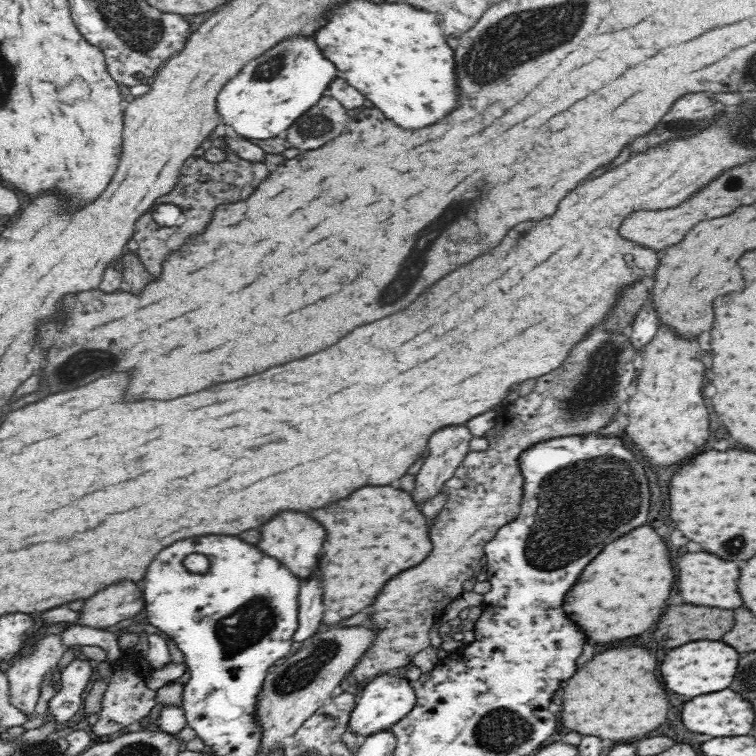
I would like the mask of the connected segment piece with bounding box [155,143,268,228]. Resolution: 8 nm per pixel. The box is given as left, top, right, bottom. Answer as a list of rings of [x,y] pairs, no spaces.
[[[224,143],[220,148],[225,152],[225,158],[220,163],[211,163],[204,158],[193,156],[185,160],[179,170],[173,190],[158,197],[155,204],[176,204],[185,213],[184,220],[188,224],[198,222],[198,226],[204,228],[206,222],[210,222],[212,208],[226,204],[226,202],[248,198],[256,190],[256,186],[268,176],[266,168],[258,162],[252,163],[240,158],[228,143]]]

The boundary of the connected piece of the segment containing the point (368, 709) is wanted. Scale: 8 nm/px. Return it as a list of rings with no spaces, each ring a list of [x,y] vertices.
[[[393,673],[378,675],[365,682],[357,690],[355,707],[350,714],[349,726],[353,728],[354,732],[365,737],[376,734],[380,730],[391,730],[391,727],[398,723],[398,719],[405,717],[413,709],[416,702],[414,687],[406,677]]]

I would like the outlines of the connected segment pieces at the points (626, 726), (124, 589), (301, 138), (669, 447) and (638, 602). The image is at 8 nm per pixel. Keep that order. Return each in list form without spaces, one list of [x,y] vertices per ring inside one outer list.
[[[624,644],[604,650],[582,664],[568,684],[566,692],[562,692],[562,723],[582,736],[598,736],[614,744],[630,743],[666,720],[668,694],[658,680],[658,658],[644,646]]]
[[[134,584],[112,586],[80,608],[74,625],[102,630],[118,623],[130,623],[144,607],[142,594]]]
[[[326,93],[314,108],[286,129],[286,136],[294,148],[314,150],[334,140],[346,128],[346,122],[348,114],[342,103]]]
[[[660,326],[658,334],[654,340],[650,340],[644,345],[644,362],[640,376],[638,376],[638,386],[636,393],[628,400],[628,416],[630,416],[630,426],[626,428],[626,434],[630,442],[652,462],[652,464],[674,464],[682,460],[684,456],[696,452],[710,434],[710,412],[704,404],[702,396],[702,378],[706,364],[700,360],[706,352],[700,348],[698,338],[682,338],[680,334],[674,332],[670,326]]]
[[[642,524],[630,534],[610,542],[594,562],[582,572],[578,586],[566,598],[568,616],[582,624],[596,642],[616,642],[642,634],[666,608],[666,600],[674,584],[674,566],[670,548],[654,526]]]

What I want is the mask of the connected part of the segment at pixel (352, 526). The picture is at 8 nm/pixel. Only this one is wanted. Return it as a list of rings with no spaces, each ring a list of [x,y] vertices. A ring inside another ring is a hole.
[[[362,486],[360,490],[352,492],[350,496],[332,502],[324,508],[312,510],[312,516],[326,526],[326,542],[322,548],[322,556],[320,556],[320,572],[318,578],[322,576],[322,586],[326,588],[326,596],[324,596],[323,624],[324,628],[334,627],[343,618],[352,616],[354,612],[362,610],[364,606],[368,606],[374,600],[376,590],[394,574],[416,566],[418,562],[422,562],[426,558],[426,554],[430,554],[432,550],[432,542],[428,536],[428,520],[426,516],[418,510],[416,502],[412,500],[412,496],[408,492],[404,492],[402,488],[394,488],[394,486]]]

